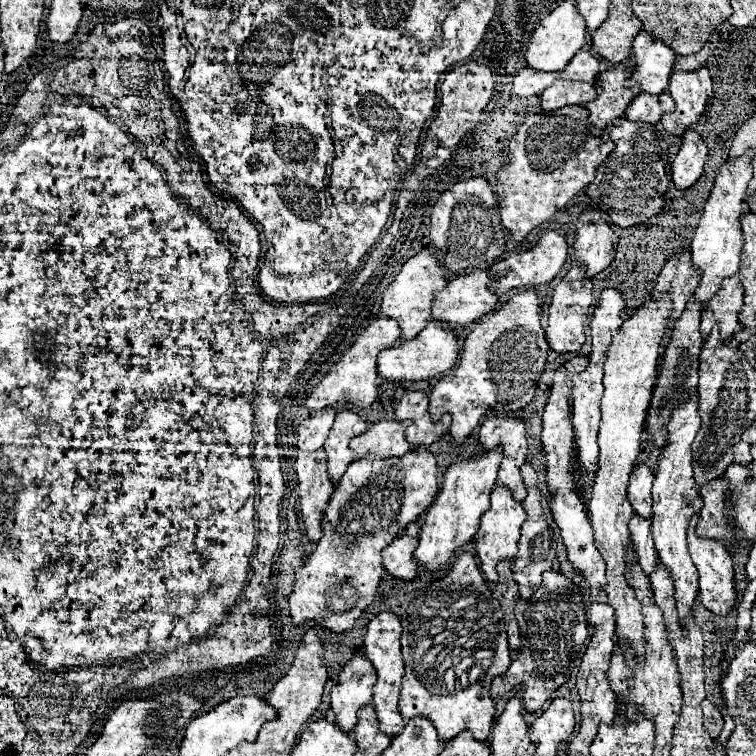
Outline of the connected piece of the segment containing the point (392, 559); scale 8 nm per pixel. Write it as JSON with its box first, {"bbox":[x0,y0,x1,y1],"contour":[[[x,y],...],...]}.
{"bbox":[382,536,418,580],"contour":[[[398,536],[390,546],[382,550],[382,564],[396,580],[412,580],[416,576],[418,564],[414,560],[418,538],[410,536]]]}

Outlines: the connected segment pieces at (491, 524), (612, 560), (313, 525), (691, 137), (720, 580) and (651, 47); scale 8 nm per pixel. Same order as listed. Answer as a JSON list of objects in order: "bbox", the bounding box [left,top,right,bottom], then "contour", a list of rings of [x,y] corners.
[{"bbox":[476,484,526,582],"contour":[[[496,484],[492,490],[492,504],[482,514],[482,522],[476,534],[476,556],[480,562],[480,570],[488,582],[496,582],[496,564],[500,560],[512,560],[516,556],[520,526],[524,520],[526,520],[526,512],[522,504],[516,502],[502,484]]]},{"bbox":[588,292,672,656],"contour":[[[664,292],[660,298],[652,298],[650,294],[642,298],[642,304],[628,316],[612,340],[608,350],[608,358],[604,362],[604,394],[602,394],[602,422],[598,434],[600,446],[600,466],[596,472],[596,482],[592,488],[592,498],[588,502],[588,520],[594,530],[594,544],[606,562],[606,592],[608,600],[616,612],[616,636],[620,642],[628,642],[630,648],[642,656],[644,650],[644,622],[640,604],[634,598],[630,584],[624,578],[626,560],[624,546],[630,540],[628,520],[632,518],[632,506],[626,500],[628,478],[638,462],[640,442],[644,432],[644,418],[650,406],[660,346],[664,340],[664,332],[668,330],[666,322],[672,316],[672,296]]]},{"bbox":[298,448,334,542],"contour":[[[323,448],[315,452],[298,452],[298,502],[304,520],[304,532],[310,542],[322,538],[322,516],[332,498],[334,484],[328,480],[327,456]]]},{"bbox":[672,130,708,190],"contour":[[[686,130],[682,136],[682,146],[672,162],[672,182],[678,190],[690,188],[700,176],[706,160],[708,148],[694,130]]]},{"bbox":[688,516,736,616],"contour":[[[698,516],[692,518],[690,522],[690,528],[688,528],[688,546],[690,546],[690,556],[692,556],[692,562],[696,564],[698,568],[698,574],[700,574],[700,600],[702,604],[710,610],[710,612],[716,612],[720,616],[726,616],[734,610],[736,606],[736,584],[734,584],[734,568],[732,568],[732,558],[728,554],[728,550],[716,542],[716,540],[702,540],[696,536],[696,520]]]},{"bbox":[626,32,674,94],"contour":[[[640,32],[632,42],[636,58],[636,70],[628,78],[626,86],[640,86],[642,92],[660,94],[668,88],[668,78],[674,64],[674,52],[664,42],[656,40],[648,32]]]}]

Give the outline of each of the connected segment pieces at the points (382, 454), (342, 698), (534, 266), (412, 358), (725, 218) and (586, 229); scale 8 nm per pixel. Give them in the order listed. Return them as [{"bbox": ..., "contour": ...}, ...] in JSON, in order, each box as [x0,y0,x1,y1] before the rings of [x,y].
[{"bbox":[350,420,410,460],"contour":[[[382,420],[370,426],[368,432],[356,436],[350,442],[350,450],[354,452],[354,458],[360,460],[368,454],[374,454],[378,458],[394,458],[404,456],[410,450],[410,444],[404,438],[404,430],[408,424],[400,424],[394,420]]]},{"bbox":[330,654,376,732],"contour":[[[360,654],[342,668],[330,692],[330,708],[334,712],[334,722],[344,732],[352,732],[356,726],[356,712],[372,702],[374,684],[376,670],[366,656]]]},{"bbox":[488,230,568,296],"contour":[[[550,230],[540,238],[540,242],[532,250],[526,250],[522,254],[514,254],[514,256],[494,262],[488,270],[490,280],[492,280],[490,290],[496,296],[502,296],[504,292],[512,290],[512,288],[534,288],[540,284],[548,284],[560,272],[562,264],[566,262],[566,256],[568,256],[568,244],[566,244],[564,236]]]},{"bbox":[378,320,458,382],"contour":[[[430,320],[428,326],[412,340],[400,342],[378,356],[378,374],[390,382],[418,382],[440,376],[442,372],[454,368],[458,362],[458,342],[452,330],[444,330],[440,322]]]},{"bbox":[692,150,754,304],"contour":[[[746,150],[740,158],[728,160],[720,166],[714,188],[704,204],[704,212],[700,218],[698,228],[694,230],[694,240],[692,240],[692,262],[694,266],[702,272],[700,284],[696,288],[696,298],[706,304],[722,286],[722,280],[738,272],[740,264],[740,254],[742,254],[742,228],[740,228],[740,216],[744,214],[744,198],[746,198],[746,188],[748,182],[752,180],[752,156],[754,150]]]},{"bbox":[576,208,618,278],"contour":[[[592,208],[584,210],[576,220],[576,258],[588,268],[588,278],[596,276],[614,260],[614,250],[618,244],[616,232],[606,224],[606,220]]]}]

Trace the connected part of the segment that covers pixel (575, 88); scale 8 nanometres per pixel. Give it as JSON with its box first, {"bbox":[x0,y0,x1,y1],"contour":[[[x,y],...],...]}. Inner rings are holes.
{"bbox":[542,80,596,112],"contour":[[[556,80],[552,86],[548,86],[542,92],[542,108],[546,112],[552,112],[556,108],[578,104],[584,106],[586,102],[596,98],[596,90],[588,82],[572,82],[572,80]]]}

